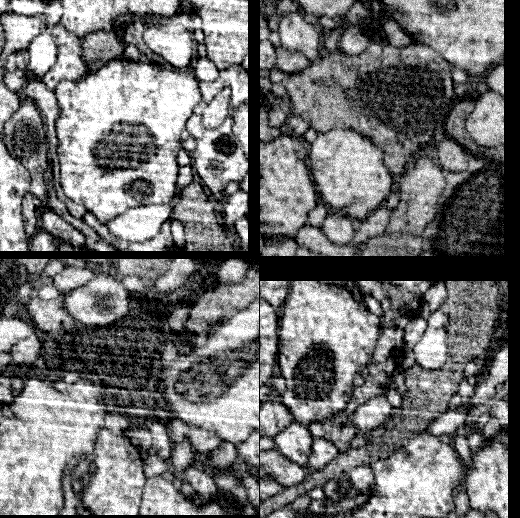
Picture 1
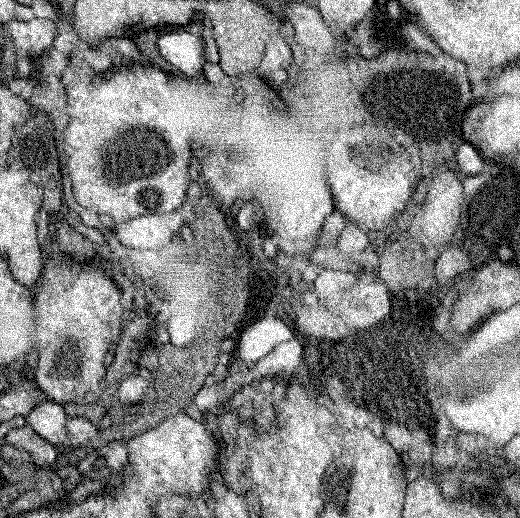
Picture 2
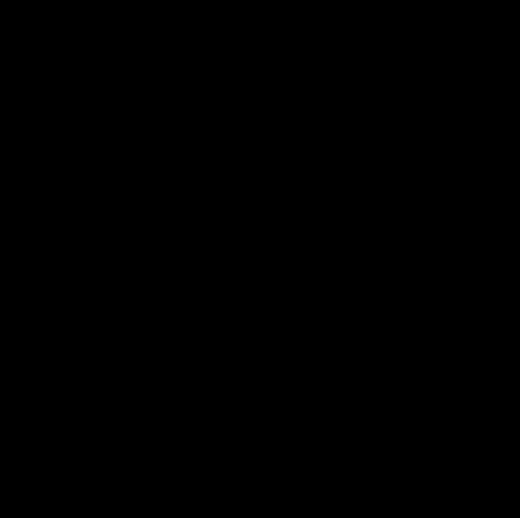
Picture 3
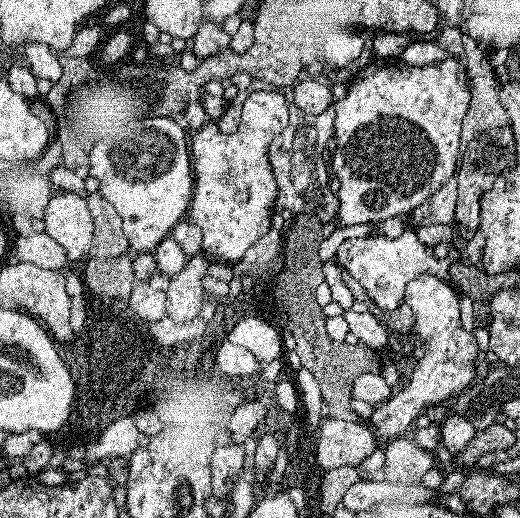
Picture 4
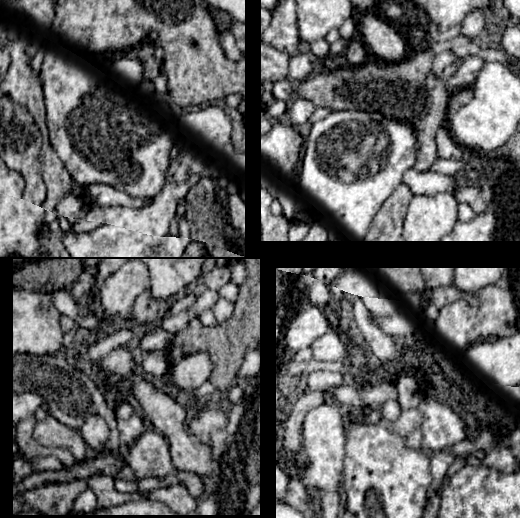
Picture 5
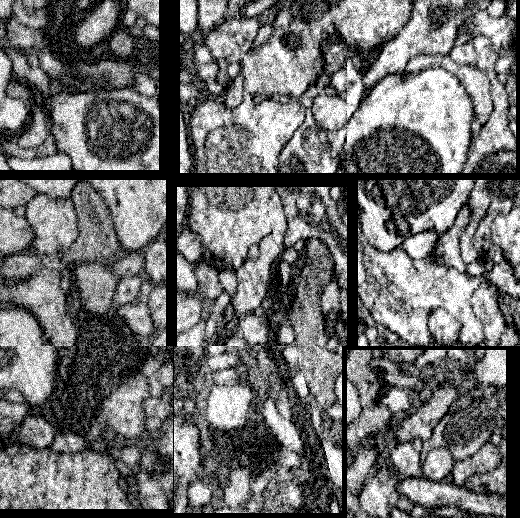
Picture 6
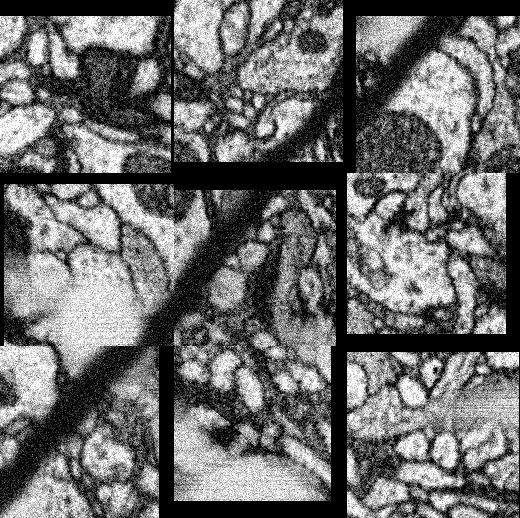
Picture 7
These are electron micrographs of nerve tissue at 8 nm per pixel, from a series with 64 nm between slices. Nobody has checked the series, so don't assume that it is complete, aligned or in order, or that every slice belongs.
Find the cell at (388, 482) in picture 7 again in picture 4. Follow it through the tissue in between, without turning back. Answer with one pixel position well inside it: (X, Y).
(405, 464)

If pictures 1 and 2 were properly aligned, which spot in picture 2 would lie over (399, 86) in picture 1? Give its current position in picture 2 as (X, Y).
(416, 90)

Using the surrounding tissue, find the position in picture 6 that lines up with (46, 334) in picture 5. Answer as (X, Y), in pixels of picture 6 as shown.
(494, 367)

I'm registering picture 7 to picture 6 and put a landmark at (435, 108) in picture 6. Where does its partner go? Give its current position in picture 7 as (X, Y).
(432, 94)

